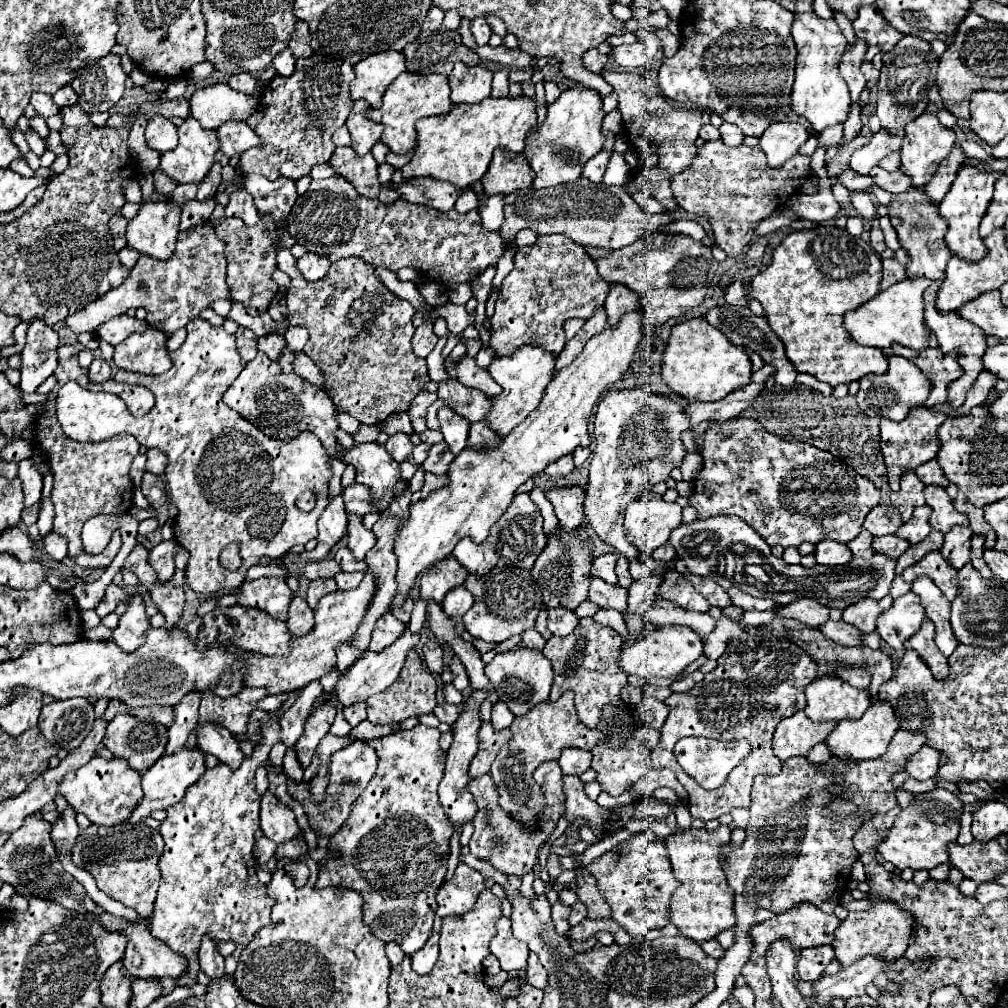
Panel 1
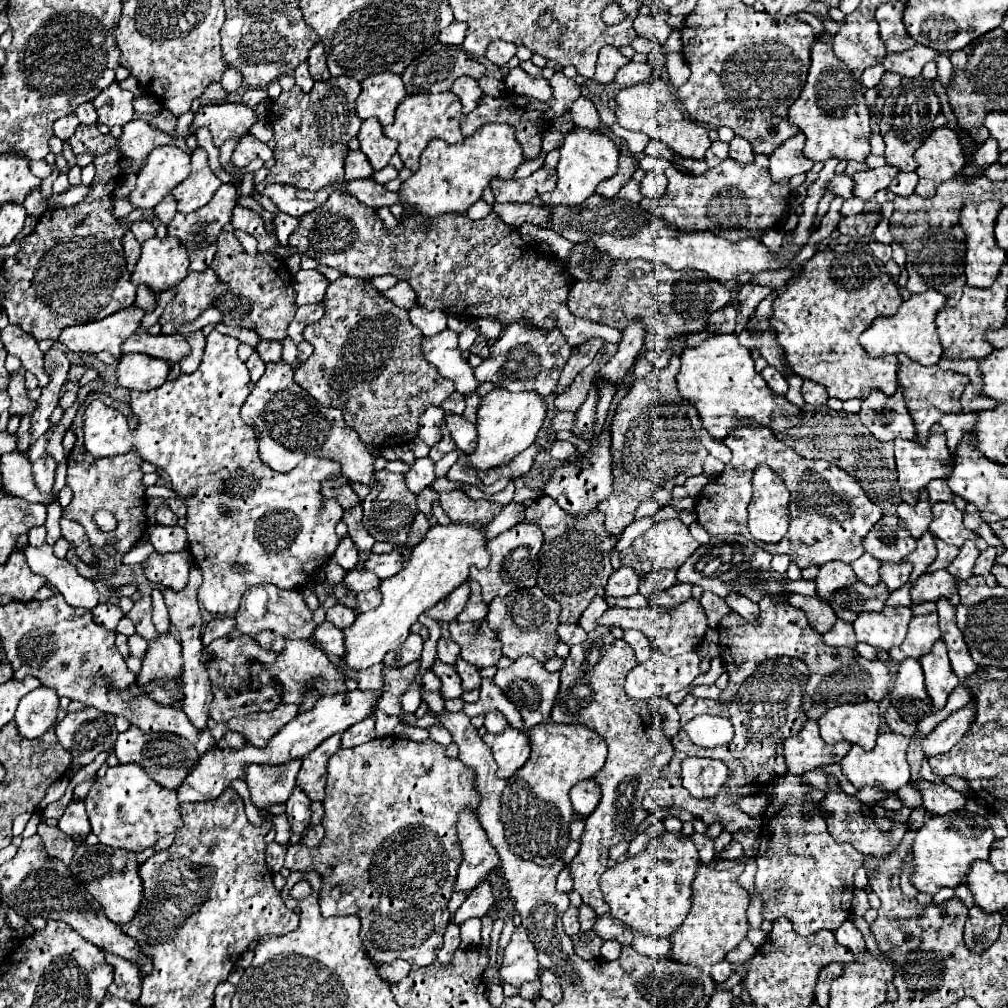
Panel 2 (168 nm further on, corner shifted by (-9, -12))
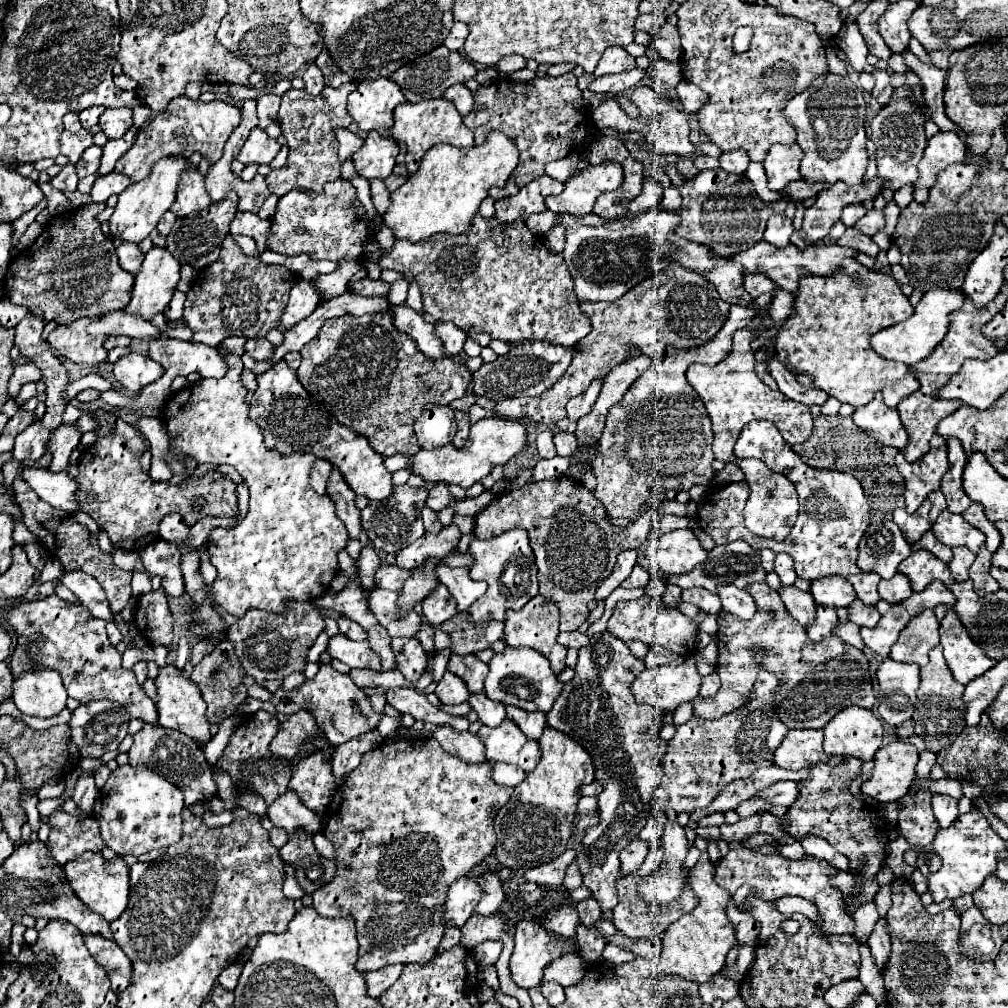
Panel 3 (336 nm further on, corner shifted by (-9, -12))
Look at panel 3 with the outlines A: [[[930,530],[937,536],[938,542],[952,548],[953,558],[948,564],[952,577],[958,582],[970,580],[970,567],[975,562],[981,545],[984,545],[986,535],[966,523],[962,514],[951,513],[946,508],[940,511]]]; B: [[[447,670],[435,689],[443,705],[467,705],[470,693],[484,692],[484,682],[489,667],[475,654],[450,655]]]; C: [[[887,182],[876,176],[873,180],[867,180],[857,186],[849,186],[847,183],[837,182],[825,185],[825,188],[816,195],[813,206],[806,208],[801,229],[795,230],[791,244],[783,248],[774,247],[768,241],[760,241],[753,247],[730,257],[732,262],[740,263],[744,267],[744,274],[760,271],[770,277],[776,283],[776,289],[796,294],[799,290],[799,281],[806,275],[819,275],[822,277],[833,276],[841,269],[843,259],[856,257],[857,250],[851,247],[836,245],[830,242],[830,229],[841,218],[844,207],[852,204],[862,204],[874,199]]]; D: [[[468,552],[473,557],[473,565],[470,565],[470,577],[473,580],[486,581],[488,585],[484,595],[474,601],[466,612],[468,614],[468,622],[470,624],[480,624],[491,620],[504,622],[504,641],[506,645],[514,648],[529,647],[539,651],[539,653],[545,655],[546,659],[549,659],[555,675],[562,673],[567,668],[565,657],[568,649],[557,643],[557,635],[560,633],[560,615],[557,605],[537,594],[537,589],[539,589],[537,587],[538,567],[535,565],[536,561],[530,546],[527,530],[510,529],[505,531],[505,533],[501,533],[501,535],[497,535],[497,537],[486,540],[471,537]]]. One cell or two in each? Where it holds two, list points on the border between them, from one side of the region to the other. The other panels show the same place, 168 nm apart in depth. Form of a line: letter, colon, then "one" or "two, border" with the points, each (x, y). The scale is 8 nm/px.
A: two, border (952, 548), (964, 546), (975, 556)
B: two, border (447, 670), (454, 673), (464, 683), (469, 693)
C: two, border (827, 240), (813, 243), (804, 249), (791, 244)
D: two, border (537, 595), (533, 596), (519, 610), (511, 609), (506, 614), (505, 621)

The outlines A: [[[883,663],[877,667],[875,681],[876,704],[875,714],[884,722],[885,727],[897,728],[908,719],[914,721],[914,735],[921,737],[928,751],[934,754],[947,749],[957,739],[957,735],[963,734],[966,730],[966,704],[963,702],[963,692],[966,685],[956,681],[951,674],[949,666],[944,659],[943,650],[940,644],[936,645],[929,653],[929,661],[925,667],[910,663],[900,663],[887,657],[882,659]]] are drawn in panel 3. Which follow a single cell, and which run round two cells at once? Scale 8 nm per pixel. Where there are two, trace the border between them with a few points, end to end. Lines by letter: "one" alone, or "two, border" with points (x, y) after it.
A: two, border (920, 668), (919, 684), (915, 693), (916, 703), (911, 715), (912, 718)

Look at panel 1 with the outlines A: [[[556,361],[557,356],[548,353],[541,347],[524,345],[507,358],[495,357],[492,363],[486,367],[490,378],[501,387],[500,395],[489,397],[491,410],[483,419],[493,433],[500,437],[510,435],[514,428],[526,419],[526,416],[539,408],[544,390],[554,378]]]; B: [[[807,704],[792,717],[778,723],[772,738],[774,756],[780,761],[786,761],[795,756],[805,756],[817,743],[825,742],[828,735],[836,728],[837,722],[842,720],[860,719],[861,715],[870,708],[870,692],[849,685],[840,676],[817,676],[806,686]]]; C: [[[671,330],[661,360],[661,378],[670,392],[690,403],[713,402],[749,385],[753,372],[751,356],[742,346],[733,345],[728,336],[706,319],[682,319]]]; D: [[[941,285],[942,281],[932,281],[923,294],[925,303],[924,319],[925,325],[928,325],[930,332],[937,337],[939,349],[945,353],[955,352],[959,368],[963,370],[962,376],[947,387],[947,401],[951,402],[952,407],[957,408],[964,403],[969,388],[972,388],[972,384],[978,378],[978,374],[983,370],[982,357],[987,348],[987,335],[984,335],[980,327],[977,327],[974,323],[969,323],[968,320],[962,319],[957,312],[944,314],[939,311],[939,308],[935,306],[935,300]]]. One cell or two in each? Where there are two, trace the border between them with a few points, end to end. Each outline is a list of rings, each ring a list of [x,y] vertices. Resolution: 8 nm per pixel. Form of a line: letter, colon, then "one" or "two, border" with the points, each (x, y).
A: one
B: two, border (803, 709), (804, 713), (811, 720), (834, 720), (836, 722)
C: one
D: one

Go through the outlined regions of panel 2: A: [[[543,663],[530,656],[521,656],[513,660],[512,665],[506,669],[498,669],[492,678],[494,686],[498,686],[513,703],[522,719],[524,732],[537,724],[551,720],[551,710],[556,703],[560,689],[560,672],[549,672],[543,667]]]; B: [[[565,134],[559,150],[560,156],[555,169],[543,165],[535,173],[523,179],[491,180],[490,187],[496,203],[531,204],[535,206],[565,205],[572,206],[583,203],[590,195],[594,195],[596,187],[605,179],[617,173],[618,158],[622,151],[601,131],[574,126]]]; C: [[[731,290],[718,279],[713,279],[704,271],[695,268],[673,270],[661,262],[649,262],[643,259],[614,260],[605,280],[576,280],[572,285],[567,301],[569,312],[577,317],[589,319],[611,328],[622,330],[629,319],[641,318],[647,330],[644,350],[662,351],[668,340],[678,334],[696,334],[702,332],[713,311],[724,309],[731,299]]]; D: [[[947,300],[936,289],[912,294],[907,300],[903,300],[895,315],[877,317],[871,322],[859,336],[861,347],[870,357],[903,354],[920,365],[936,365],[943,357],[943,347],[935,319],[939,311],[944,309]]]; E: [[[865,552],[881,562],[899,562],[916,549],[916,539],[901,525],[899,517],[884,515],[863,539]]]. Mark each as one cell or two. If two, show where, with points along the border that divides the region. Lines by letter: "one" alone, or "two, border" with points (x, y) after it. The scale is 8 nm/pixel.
A: one
B: two, border (555, 169), (555, 185), (541, 196), (541, 202), (544, 205)
C: one
D: one
E: one

